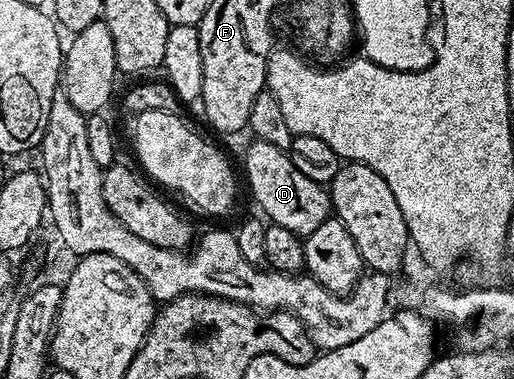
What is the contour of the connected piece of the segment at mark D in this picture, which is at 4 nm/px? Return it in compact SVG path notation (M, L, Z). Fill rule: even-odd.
M264 140L252 142L244 156L244 172L248 175L248 188L257 206L265 212L263 215L271 223L286 226L286 230L298 237L314 234L314 230L333 215L329 189L302 174L285 149Z

